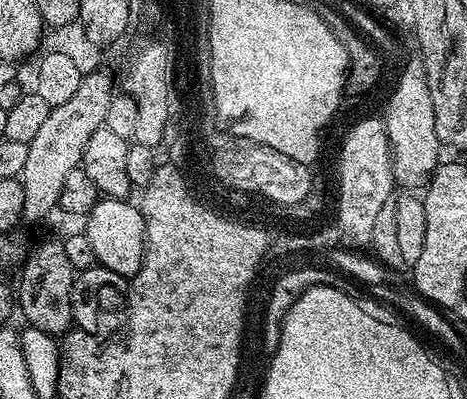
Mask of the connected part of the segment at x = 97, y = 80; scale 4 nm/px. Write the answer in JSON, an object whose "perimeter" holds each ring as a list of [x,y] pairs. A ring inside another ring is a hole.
{"perimeter":[[[94,71],[83,74],[76,94],[64,105],[51,107],[44,125],[32,137],[28,158],[24,161],[21,173],[22,188],[24,189],[23,220],[28,224],[38,223],[56,211],[60,201],[60,192],[64,189],[64,180],[72,169],[82,165],[84,148],[88,145],[92,133],[106,126],[108,105],[116,94],[116,79],[106,71]]]}

